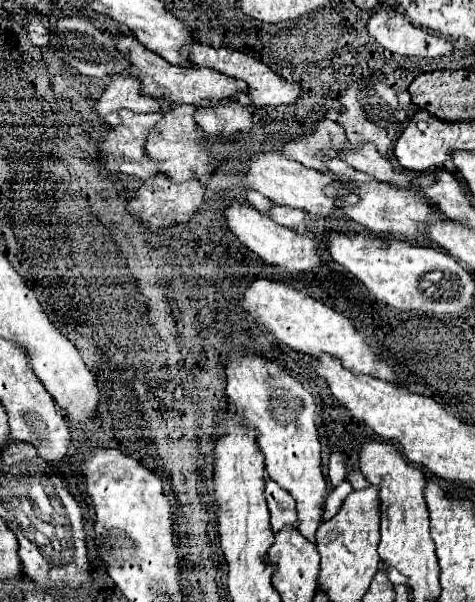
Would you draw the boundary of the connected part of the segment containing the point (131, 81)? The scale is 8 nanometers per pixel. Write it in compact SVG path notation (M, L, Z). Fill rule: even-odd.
M121 74L111 80L107 90L97 102L97 110L111 126L119 124L119 110L129 108L133 112L159 112L159 102L141 94L141 82L135 76Z

